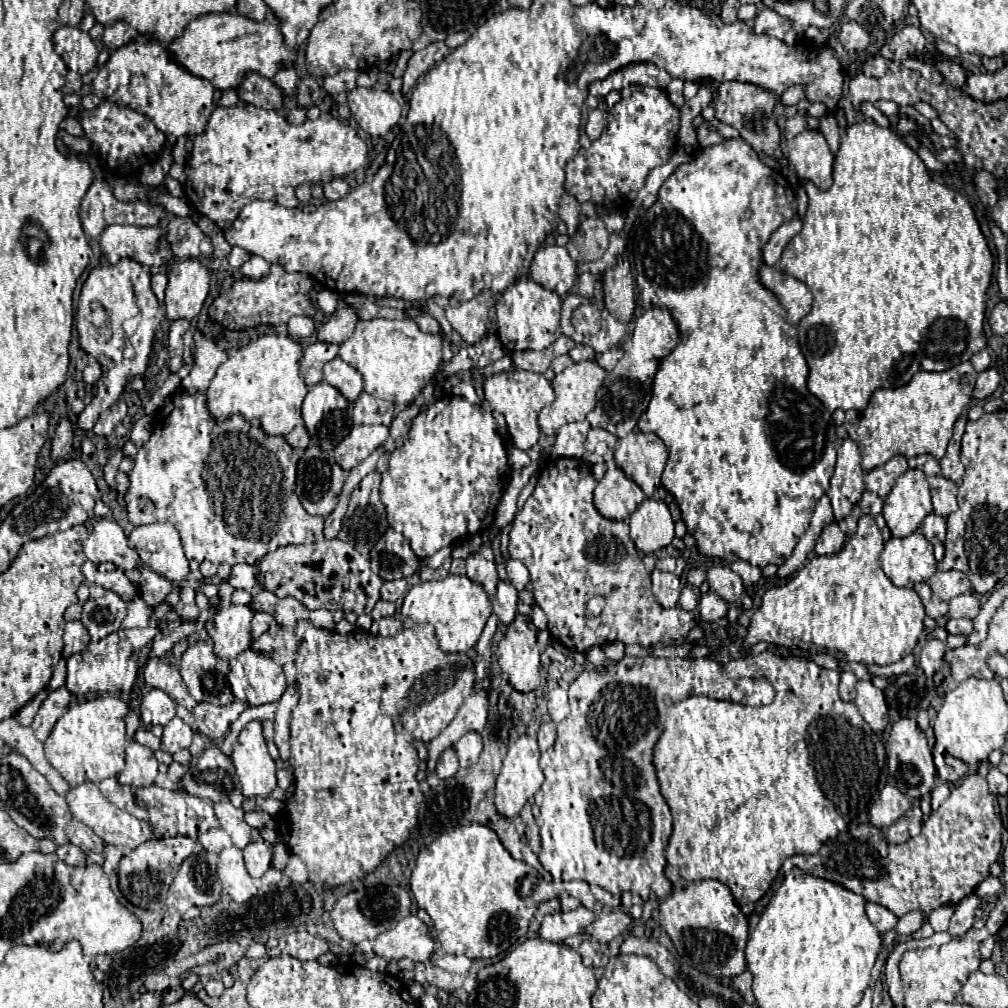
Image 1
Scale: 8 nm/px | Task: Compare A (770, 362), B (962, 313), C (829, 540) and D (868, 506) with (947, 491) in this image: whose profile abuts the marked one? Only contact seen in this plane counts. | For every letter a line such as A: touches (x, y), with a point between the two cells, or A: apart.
A: apart
B: apart
C: apart
D: apart

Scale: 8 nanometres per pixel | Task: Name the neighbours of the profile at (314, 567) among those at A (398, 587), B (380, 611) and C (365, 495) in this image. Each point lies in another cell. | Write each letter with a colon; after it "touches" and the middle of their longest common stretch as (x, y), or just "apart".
A: touches (380, 589)
B: touches (374, 605)
C: touches (357, 550)

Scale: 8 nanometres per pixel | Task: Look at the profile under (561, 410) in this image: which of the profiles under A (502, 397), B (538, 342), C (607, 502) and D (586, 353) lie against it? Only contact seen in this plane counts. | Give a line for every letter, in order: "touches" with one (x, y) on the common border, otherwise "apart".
A: touches (544, 407)
B: apart
C: apart
D: touches (585, 359)

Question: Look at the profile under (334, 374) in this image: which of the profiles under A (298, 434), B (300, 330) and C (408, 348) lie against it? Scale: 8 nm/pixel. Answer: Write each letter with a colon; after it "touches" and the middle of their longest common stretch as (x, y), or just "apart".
A: apart
B: apart
C: touches (355, 369)

